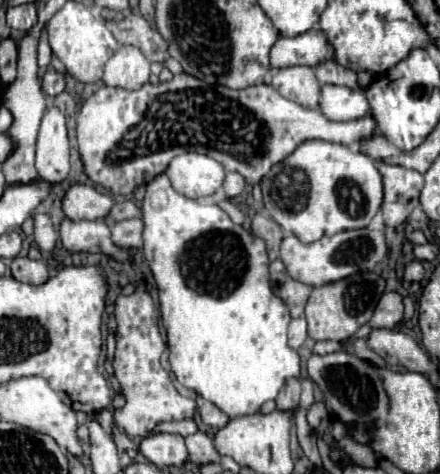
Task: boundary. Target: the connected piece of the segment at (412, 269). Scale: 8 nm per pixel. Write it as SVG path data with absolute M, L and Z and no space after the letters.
M418 260L410 262L406 268L404 268L404 280L408 282L420 282L424 278L424 268Z

